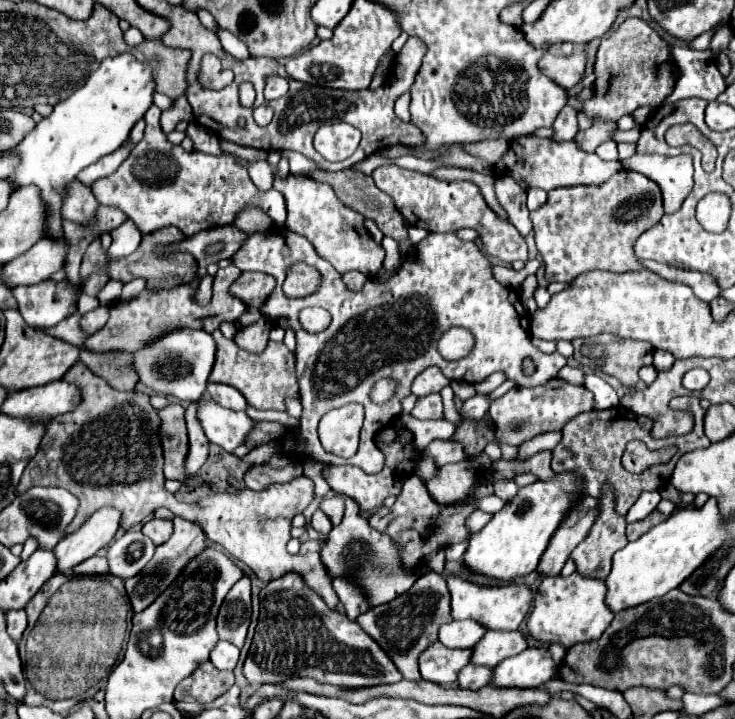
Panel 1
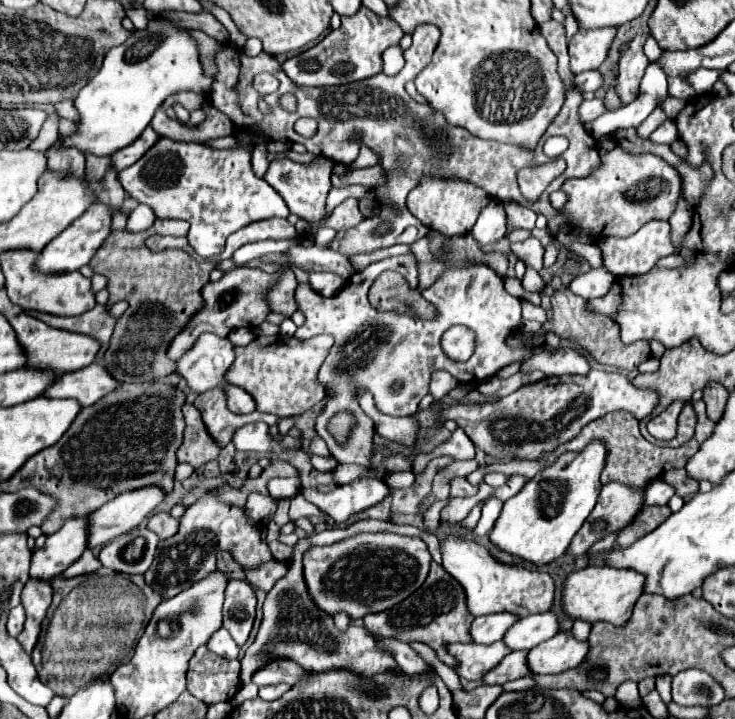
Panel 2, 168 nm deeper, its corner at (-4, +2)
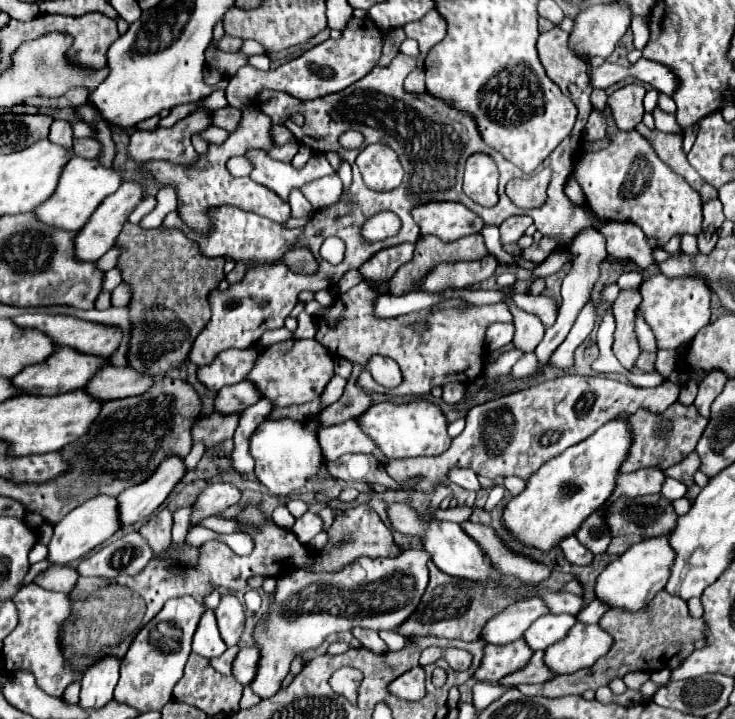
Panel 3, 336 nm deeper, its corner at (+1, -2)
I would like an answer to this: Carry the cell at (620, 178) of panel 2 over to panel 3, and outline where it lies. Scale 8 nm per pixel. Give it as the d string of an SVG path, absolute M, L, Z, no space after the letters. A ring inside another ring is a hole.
M635 130L631 132L615 132L611 146L599 152L591 152L579 158L575 166L575 180L579 182L587 208L597 216L601 222L633 222L649 239L655 240L657 248L665 248L673 234L701 234L703 232L703 214L701 214L701 200L699 194L667 164L659 160L651 144Z

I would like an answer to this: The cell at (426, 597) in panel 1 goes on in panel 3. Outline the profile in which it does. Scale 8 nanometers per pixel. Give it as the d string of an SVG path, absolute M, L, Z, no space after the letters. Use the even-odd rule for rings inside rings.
M429 562L429 586L423 594L423 600L419 602L419 608L397 628L403 636L437 636L437 638L449 638L449 640L465 640L475 642L479 638L479 632L483 624L501 612L505 606L517 602L515 594L501 594L491 586L479 586L471 580L459 580L453 576L447 576L439 572L439 568Z

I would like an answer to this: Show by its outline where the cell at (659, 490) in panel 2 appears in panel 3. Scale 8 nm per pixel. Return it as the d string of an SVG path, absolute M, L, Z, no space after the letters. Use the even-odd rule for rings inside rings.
M667 478L665 484L663 484L663 488L661 488L661 496L665 500L671 500L671 502L677 500L677 498L683 498L685 492L687 492L687 488L679 480L673 480L673 478Z

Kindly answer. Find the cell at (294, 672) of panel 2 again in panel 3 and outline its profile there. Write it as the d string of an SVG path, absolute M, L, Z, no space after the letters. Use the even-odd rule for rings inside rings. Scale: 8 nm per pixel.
M241 648L235 662L233 662L233 676L243 686L249 686L251 680L255 680L257 662L259 662L259 650L257 648Z

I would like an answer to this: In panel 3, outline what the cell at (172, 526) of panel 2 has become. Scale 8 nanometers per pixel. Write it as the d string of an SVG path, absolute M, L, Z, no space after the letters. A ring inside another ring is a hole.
M163 508L157 514L153 514L139 528L139 534L143 538L147 538L147 542L151 544L155 554L159 554L159 552L163 552L163 550L167 550L171 546L171 524L173 524L171 512L167 508Z

